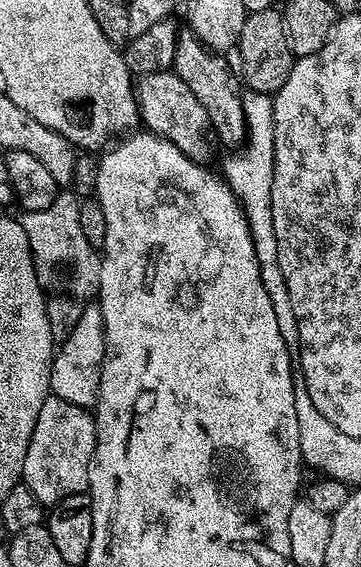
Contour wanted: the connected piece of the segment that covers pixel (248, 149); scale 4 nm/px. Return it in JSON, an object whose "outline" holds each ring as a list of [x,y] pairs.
{"outline":[[[247,93],[243,96],[247,137],[238,149],[221,166],[221,174],[231,186],[247,218],[249,231],[253,237],[253,249],[261,269],[261,281],[265,281],[265,293],[273,301],[273,313],[277,313],[277,325],[281,325],[281,337],[285,337],[288,347],[299,346],[297,317],[289,301],[289,289],[285,277],[281,277],[281,265],[277,265],[277,233],[273,229],[273,161],[275,160],[275,122],[273,121],[273,99],[269,95]]]}

